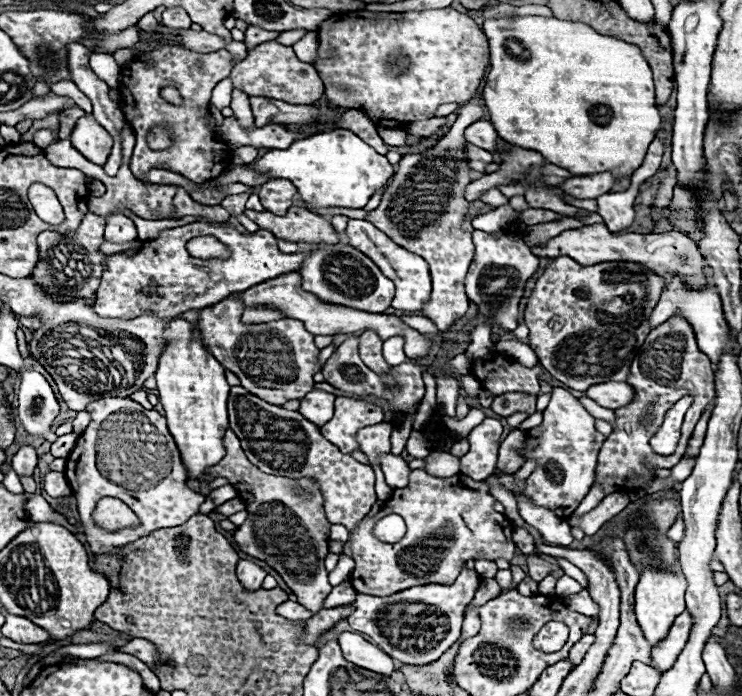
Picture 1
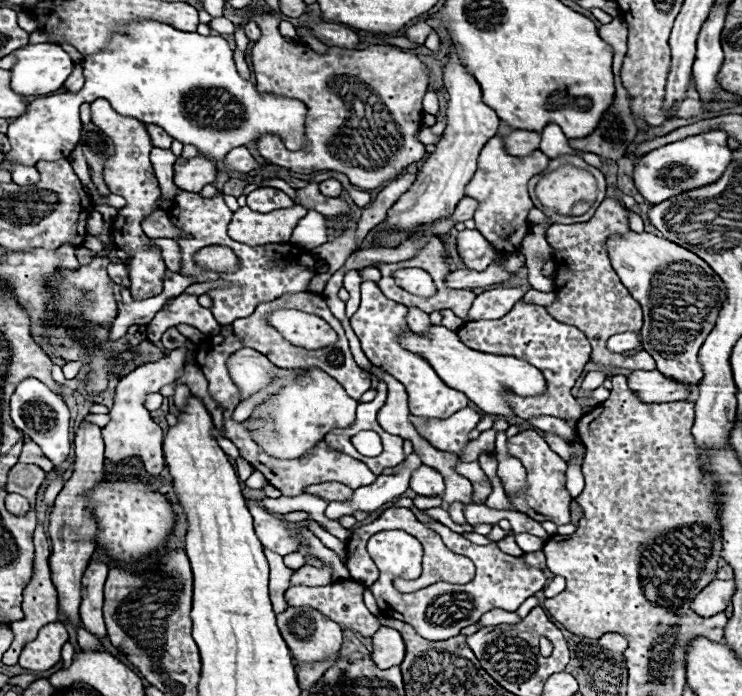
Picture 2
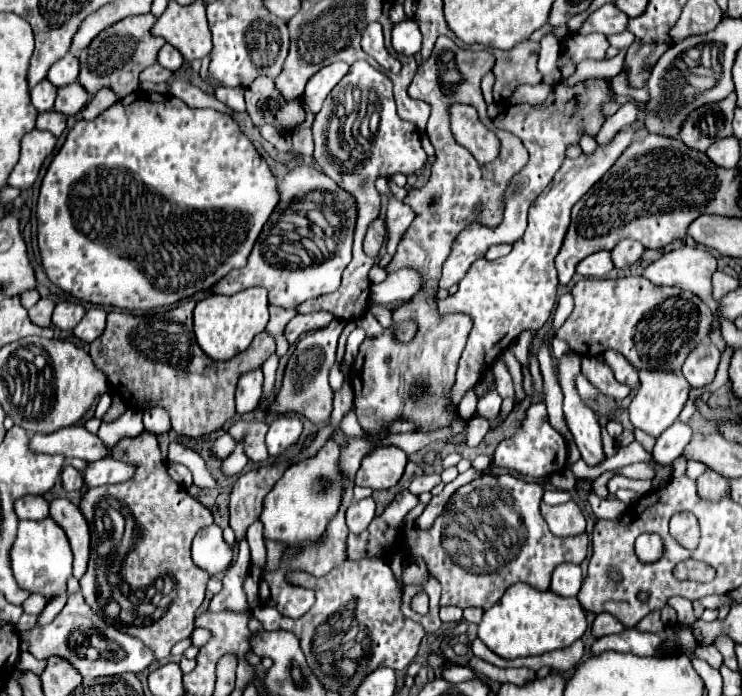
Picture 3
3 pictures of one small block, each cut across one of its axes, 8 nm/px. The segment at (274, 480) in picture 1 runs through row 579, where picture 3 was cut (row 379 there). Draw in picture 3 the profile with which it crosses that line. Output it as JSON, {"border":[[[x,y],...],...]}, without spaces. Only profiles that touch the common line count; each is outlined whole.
{"border":[[[332,320],[326,328],[320,328],[312,334],[306,334],[304,338],[298,340],[296,350],[292,352],[286,370],[284,370],[284,380],[278,396],[274,402],[266,408],[268,414],[288,414],[294,412],[298,416],[308,418],[314,424],[322,424],[330,418],[332,414],[332,388],[328,384],[328,372],[336,360],[336,342],[342,332],[346,322],[342,320]]]}

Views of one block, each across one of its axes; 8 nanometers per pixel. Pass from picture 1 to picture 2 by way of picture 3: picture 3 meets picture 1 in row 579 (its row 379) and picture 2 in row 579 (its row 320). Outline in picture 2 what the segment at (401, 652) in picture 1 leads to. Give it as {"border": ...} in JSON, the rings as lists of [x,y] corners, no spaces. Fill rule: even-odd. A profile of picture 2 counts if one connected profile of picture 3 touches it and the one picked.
{"border":[[[424,522],[430,530],[438,532],[440,538],[444,540],[444,544],[456,552],[456,554],[462,554],[462,556],[468,556],[474,560],[476,564],[476,576],[472,582],[468,584],[448,584],[448,582],[436,582],[432,586],[426,586],[418,592],[412,592],[412,594],[400,594],[398,590],[394,590],[392,582],[388,578],[380,578],[372,588],[372,594],[380,606],[380,610],[388,616],[394,616],[410,626],[414,626],[414,630],[426,638],[426,640],[432,640],[432,642],[438,642],[438,640],[446,640],[446,638],[452,638],[456,634],[460,634],[462,628],[474,624],[480,620],[480,616],[492,608],[502,608],[502,610],[508,610],[508,612],[514,612],[518,610],[518,606],[534,596],[536,592],[540,592],[544,586],[546,586],[546,576],[542,570],[536,570],[536,568],[526,568],[524,566],[524,560],[522,556],[520,558],[514,558],[514,556],[508,556],[504,552],[500,552],[496,546],[478,546],[478,544],[472,544],[470,540],[466,540],[462,534],[456,534],[452,532],[450,528],[446,528],[444,524],[438,524],[438,522]],[[462,608],[462,618],[460,620],[446,620],[446,626],[442,624],[436,624],[434,622],[434,614],[448,614],[450,610],[460,610]]]}

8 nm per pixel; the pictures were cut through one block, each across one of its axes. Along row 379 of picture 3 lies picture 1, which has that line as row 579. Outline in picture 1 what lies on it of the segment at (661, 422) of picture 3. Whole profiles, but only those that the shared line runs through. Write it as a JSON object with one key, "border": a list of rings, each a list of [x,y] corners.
{"border":[[[644,570],[640,574],[640,582],[636,586],[636,616],[638,624],[646,636],[646,640],[656,646],[662,642],[674,618],[684,612],[684,592],[686,592],[686,578],[682,574],[672,574],[672,572],[660,572],[660,570]]]}

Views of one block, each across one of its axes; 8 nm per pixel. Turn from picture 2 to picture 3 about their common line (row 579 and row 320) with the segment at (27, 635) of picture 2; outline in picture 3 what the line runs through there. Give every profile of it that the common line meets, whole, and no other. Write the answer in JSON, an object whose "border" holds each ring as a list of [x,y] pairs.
{"border":[[[40,298],[30,310],[30,320],[36,324],[36,326],[50,326],[52,324],[52,310],[54,310],[54,302],[52,300],[46,300],[46,298]]]}

